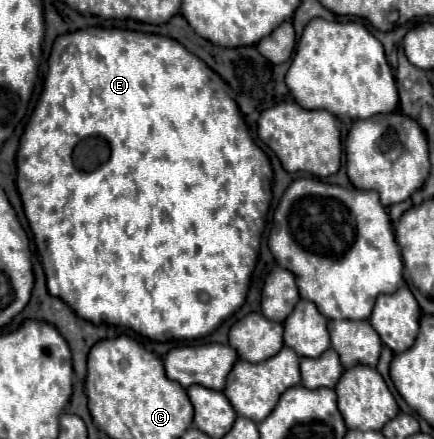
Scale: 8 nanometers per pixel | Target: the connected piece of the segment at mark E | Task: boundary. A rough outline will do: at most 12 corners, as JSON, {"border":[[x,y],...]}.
{"border":[[167,36],[55,40],[49,292],[157,342],[245,302],[273,168]]}

